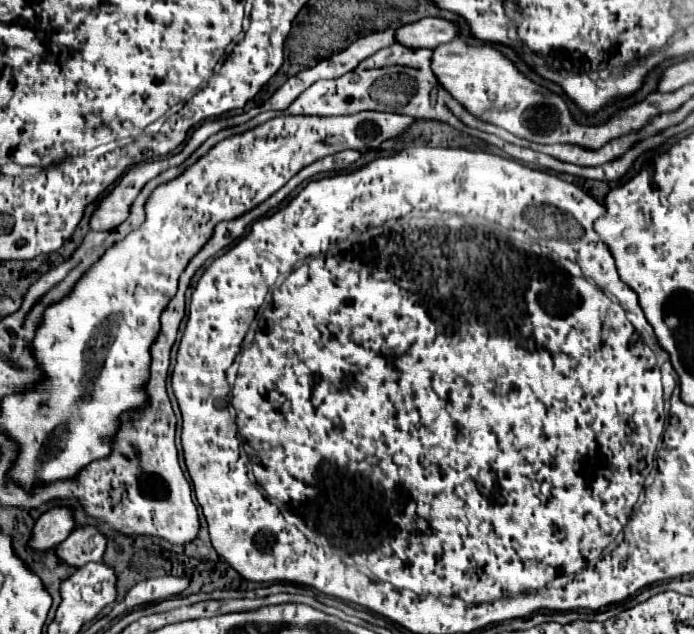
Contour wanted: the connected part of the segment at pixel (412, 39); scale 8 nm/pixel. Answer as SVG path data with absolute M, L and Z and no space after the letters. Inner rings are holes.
M425 17L417 23L403 25L397 31L397 41L413 49L419 49L419 47L435 49L437 45L449 43L457 39L459 35L461 35L461 29L455 21L447 21L439 17Z

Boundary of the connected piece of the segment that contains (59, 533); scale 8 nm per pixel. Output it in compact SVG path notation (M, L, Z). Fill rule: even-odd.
M67 505L51 507L37 519L29 545L33 545L33 549L43 549L43 551L57 547L61 541L65 541L71 535L73 527L75 521L71 507Z

